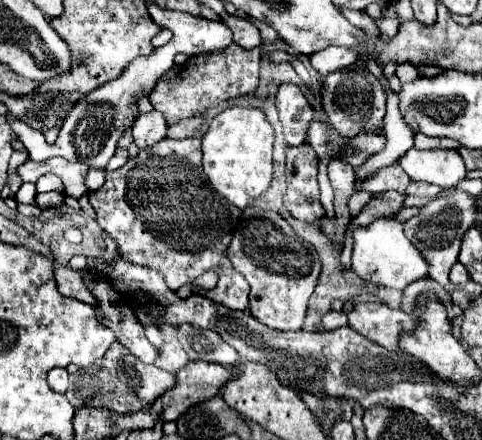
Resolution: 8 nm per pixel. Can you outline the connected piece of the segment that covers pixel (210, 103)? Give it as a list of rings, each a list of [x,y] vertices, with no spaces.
[[[232,43],[230,47],[222,51],[204,53],[184,65],[172,67],[156,85],[156,89],[150,93],[150,101],[156,111],[164,113],[168,125],[180,123],[184,119],[190,119],[194,115],[204,113],[206,109],[228,101],[236,95],[252,93],[258,87],[258,71],[260,71],[260,59],[262,49],[242,49],[240,45]]]

